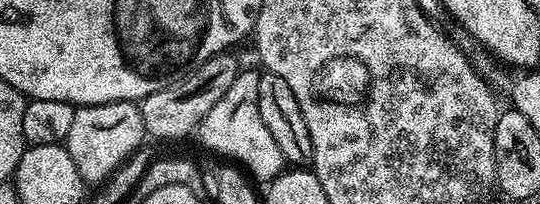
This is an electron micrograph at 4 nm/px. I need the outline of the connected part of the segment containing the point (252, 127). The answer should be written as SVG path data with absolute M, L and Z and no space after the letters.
M239 72L238 77L232 79L232 87L220 95L216 107L204 115L196 133L197 136L202 136L202 141L211 149L211 154L237 163L255 182L269 183L283 173L284 162L280 147L276 147L276 139L272 139L268 127L264 127L264 119L260 119L259 95L259 74Z

